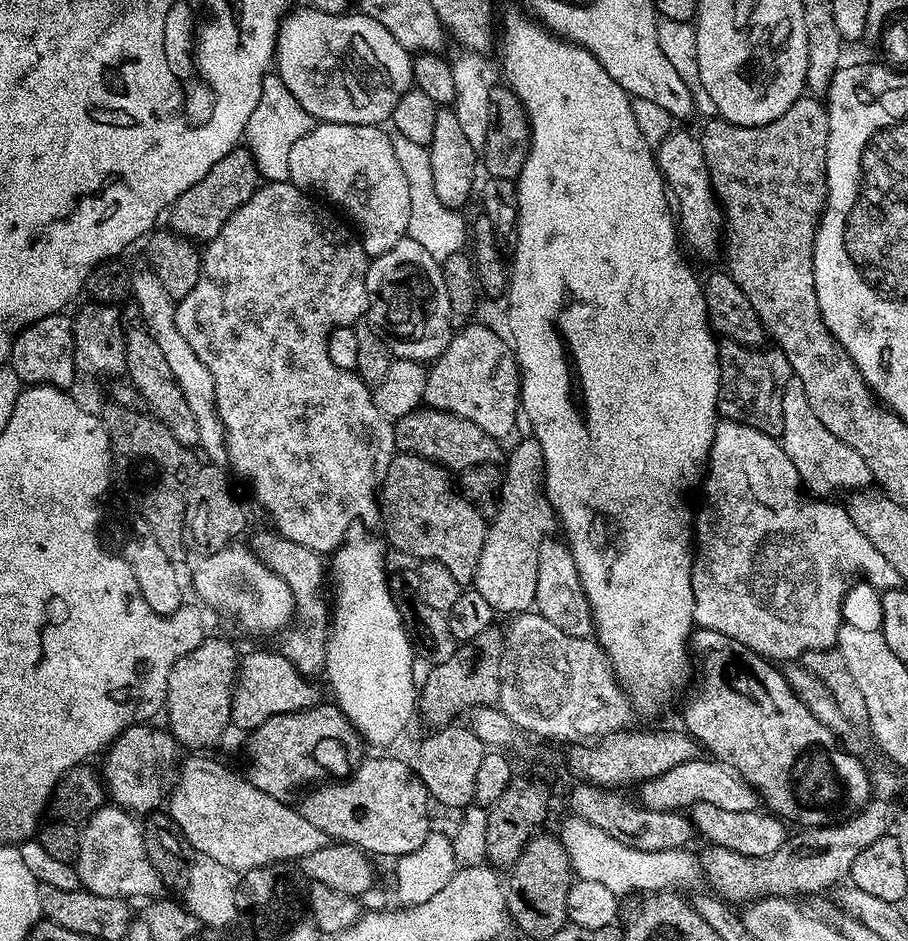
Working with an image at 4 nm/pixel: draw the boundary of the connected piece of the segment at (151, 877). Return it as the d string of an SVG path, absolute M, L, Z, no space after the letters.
M105 804L85 821L80 834L79 854L74 867L81 887L94 894L116 899L150 898L159 895L163 880L153 869L146 853L141 823L127 809L119 805Z

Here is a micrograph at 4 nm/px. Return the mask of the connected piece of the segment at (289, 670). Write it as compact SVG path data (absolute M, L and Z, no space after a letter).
M279 651L243 653L238 664L236 686L232 690L232 724L251 730L268 718L290 714L321 703L320 692L309 677L302 675Z

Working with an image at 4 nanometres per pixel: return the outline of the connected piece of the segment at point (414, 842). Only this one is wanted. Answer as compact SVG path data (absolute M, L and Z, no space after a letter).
M372 756L355 765L347 779L340 778L308 792L298 803L306 822L318 826L333 841L353 844L376 856L397 858L418 851L430 833L430 797L419 775L408 764L388 756Z

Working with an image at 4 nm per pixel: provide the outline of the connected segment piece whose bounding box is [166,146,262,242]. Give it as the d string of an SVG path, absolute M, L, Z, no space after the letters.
M244 146L232 148L230 154L226 154L226 158L218 158L218 162L210 166L206 175L194 186L190 186L190 190L183 192L172 204L166 216L166 220L172 223L171 231L193 242L207 242L214 239L218 230L226 226L230 214L234 214L234 210L246 203L256 192L262 180L256 164L258 164L257 157Z

